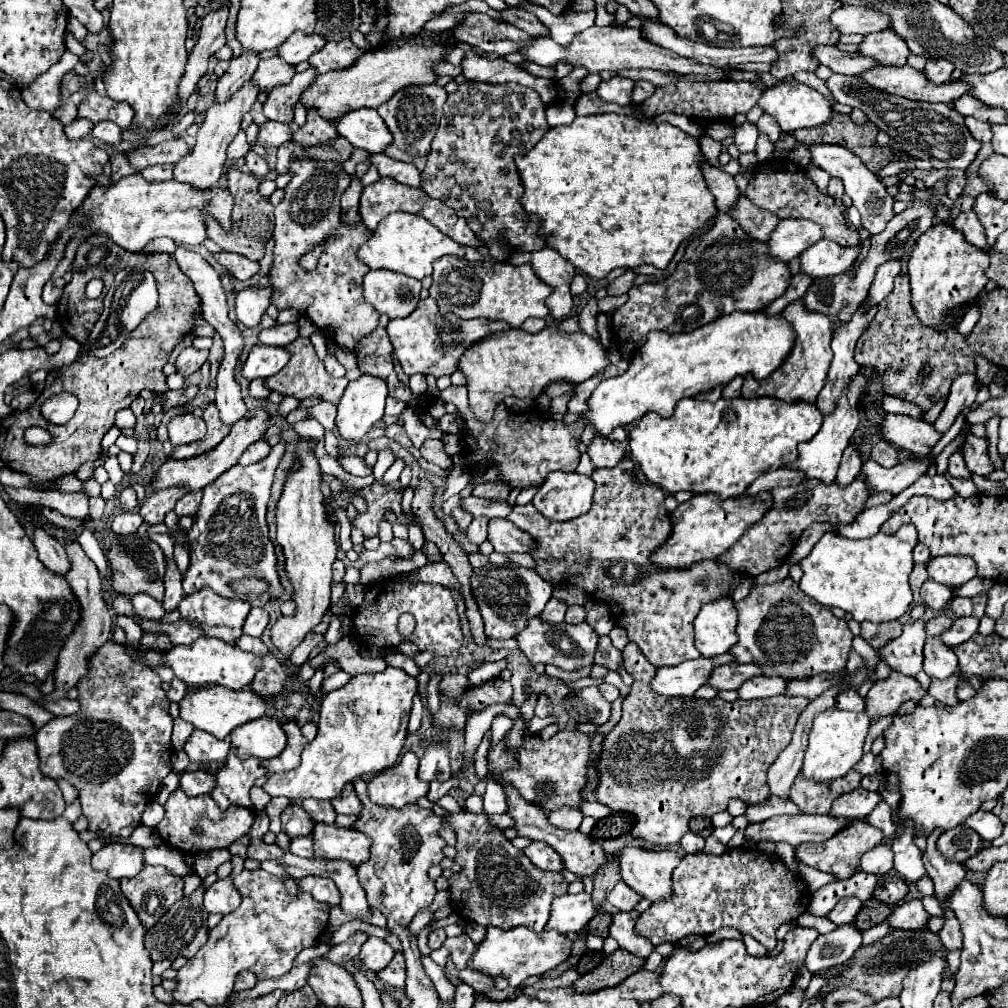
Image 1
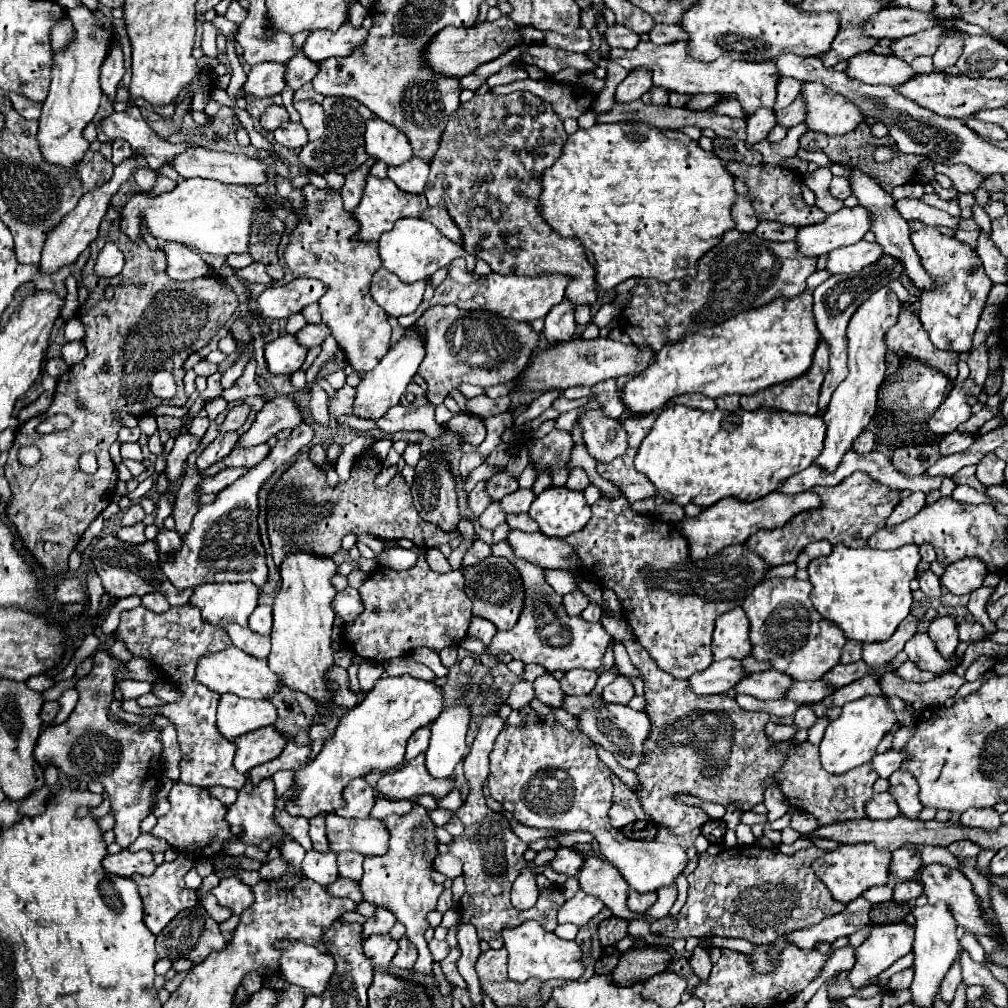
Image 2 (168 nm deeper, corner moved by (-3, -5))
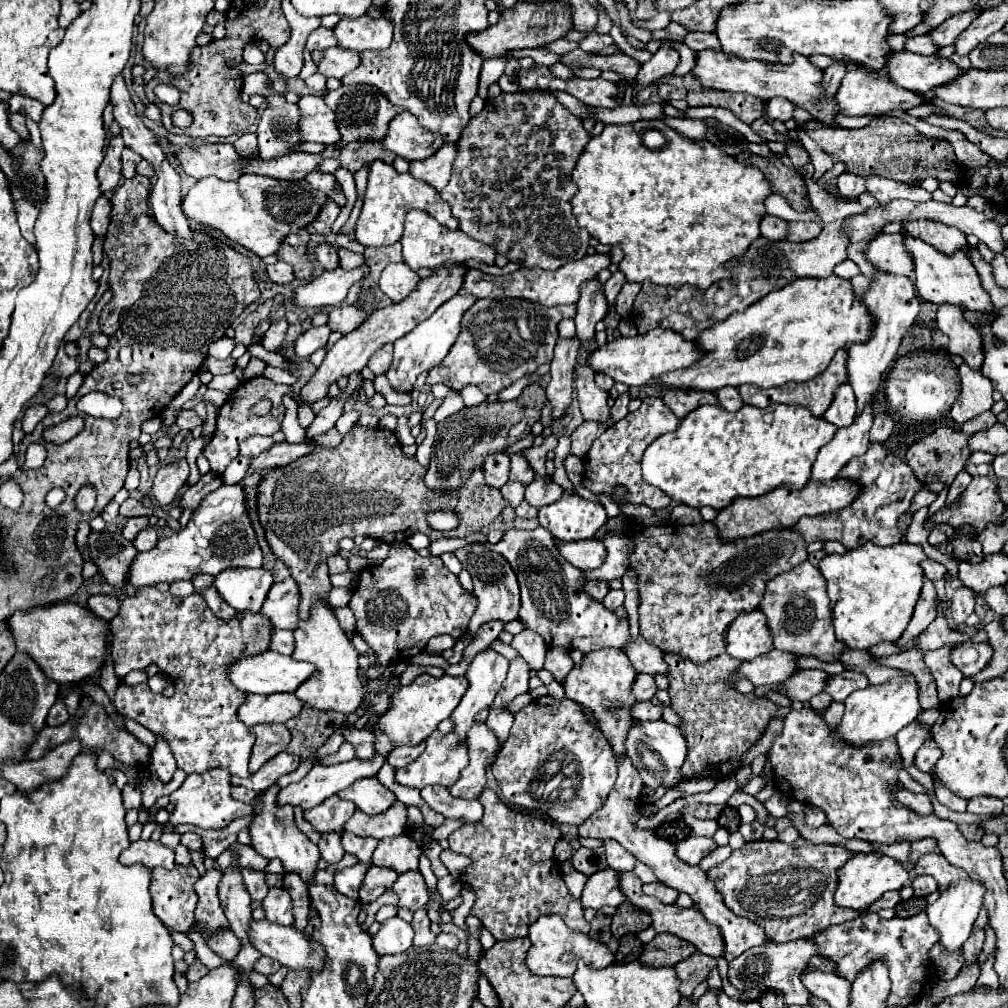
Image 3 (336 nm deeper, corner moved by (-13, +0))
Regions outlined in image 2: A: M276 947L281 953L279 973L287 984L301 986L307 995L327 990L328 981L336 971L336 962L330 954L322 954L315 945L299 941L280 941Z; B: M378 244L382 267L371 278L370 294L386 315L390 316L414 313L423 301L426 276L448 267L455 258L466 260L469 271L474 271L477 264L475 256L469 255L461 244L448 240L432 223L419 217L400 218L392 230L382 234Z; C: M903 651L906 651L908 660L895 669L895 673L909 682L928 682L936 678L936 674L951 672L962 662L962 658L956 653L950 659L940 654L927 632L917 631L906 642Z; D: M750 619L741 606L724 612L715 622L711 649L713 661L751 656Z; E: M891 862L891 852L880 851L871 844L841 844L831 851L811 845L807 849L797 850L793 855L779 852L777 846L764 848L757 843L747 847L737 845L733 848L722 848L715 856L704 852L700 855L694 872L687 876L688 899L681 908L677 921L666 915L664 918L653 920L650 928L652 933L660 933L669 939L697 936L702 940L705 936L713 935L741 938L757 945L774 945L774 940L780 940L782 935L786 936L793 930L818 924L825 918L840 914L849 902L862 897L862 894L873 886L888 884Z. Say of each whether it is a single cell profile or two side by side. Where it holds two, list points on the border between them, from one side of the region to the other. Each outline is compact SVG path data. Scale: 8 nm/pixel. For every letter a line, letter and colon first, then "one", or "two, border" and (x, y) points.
A: one
B: two, border (382, 267), (392, 271), (407, 283), (419, 279), (424, 280)
C: two, border (908, 659), (920, 668), (932, 671), (935, 674)
D: one
E: two, border (825, 852), (811, 864), (811, 869), (830, 892), (830, 895), (846, 905)

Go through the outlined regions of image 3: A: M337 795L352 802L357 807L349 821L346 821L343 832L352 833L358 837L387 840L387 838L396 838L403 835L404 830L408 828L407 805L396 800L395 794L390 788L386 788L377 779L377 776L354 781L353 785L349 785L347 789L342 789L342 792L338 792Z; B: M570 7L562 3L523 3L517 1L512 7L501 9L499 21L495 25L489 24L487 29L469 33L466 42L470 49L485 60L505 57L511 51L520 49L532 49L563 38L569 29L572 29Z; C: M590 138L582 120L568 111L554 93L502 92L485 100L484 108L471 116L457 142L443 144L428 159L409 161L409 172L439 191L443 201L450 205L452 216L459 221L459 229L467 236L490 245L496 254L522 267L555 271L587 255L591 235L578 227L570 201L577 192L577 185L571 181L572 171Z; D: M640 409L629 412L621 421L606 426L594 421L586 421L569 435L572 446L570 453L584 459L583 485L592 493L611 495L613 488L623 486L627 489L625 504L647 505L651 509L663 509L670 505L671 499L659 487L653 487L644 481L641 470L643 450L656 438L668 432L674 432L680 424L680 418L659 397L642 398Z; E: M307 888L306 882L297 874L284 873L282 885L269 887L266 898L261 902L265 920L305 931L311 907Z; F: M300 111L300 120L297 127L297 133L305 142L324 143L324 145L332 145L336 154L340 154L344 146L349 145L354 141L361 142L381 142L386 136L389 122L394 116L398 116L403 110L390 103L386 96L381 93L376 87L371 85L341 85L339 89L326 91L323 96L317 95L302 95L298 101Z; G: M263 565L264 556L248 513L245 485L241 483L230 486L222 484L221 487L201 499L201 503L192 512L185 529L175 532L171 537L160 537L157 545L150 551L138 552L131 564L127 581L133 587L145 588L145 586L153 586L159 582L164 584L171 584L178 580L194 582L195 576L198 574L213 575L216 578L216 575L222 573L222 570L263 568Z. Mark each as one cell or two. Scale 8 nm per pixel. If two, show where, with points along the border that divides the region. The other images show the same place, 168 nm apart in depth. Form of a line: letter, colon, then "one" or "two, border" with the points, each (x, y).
A: two, border (397, 800), (383, 812), (373, 815), (366, 814), (357, 807)
B: one
C: two, border (457, 142), (456, 155), (451, 165), (449, 179), (441, 191)
D: two, border (606, 426), (592, 442), (582, 457)
E: two, border (281, 885), (287, 890), (291, 898), (294, 925)
F: two, border (322, 96), (321, 98), (334, 114), (340, 136), (335, 143), (331, 144)
G: one

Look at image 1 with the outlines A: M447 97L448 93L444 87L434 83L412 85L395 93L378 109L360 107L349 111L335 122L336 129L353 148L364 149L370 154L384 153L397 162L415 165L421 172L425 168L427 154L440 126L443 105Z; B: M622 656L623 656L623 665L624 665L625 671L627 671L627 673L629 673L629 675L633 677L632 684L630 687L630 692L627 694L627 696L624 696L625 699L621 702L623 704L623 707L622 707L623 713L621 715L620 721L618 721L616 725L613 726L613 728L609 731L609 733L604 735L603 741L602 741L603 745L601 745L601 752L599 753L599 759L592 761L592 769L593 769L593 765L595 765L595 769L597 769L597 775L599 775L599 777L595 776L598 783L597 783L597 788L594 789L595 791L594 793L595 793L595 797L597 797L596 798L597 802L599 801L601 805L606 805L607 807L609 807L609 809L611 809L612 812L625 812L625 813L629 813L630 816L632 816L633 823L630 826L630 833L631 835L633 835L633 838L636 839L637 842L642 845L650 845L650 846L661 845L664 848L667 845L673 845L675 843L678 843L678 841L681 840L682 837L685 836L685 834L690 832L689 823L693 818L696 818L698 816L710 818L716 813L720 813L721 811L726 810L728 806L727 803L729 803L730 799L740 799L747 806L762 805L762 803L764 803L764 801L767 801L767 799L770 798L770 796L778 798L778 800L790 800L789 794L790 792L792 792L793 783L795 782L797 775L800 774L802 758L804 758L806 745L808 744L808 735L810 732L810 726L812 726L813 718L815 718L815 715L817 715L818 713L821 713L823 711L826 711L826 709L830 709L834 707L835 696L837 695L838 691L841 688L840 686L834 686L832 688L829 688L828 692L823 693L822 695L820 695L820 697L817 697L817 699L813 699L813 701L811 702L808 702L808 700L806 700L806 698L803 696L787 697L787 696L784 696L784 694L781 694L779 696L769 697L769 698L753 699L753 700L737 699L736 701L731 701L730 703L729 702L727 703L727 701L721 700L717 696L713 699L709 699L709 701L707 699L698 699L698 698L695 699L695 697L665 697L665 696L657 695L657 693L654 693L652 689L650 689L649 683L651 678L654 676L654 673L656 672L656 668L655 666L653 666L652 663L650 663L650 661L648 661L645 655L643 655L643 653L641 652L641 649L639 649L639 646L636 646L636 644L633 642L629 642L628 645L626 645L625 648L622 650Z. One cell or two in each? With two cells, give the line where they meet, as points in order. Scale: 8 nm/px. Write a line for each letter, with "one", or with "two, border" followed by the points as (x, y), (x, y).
A: two, border (376, 109), (392, 136), (391, 142), (384, 149), (384, 152)
B: two, border (808, 702), (796, 720), (790, 741), (765, 771), (765, 783), (769, 796)

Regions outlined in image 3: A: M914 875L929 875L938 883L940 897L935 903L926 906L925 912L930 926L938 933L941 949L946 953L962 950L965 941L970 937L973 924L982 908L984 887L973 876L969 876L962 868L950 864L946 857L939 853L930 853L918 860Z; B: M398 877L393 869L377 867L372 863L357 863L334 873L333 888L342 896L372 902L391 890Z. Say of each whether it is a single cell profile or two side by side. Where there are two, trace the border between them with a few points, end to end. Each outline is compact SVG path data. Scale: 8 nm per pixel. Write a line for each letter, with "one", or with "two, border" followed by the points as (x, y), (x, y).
A: two, border (968, 876), (955, 879), (941, 892)
B: two, border (371, 863), (365, 871), (358, 888), (359, 899)

